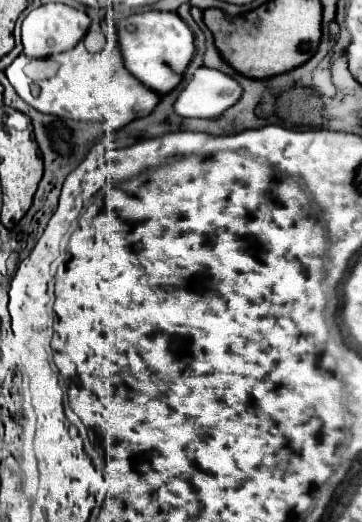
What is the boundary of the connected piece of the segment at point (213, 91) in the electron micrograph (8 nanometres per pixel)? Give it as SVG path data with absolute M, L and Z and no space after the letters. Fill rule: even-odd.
M198 68L192 82L182 90L174 112L184 118L216 118L242 96L240 84L220 70Z

